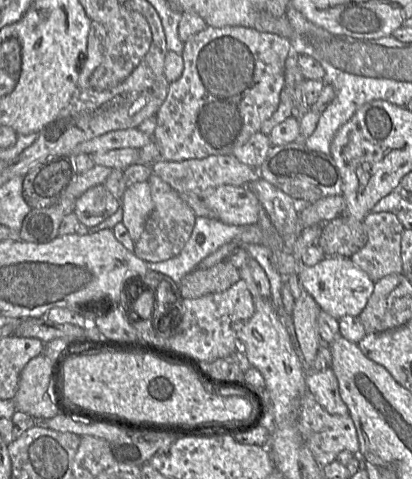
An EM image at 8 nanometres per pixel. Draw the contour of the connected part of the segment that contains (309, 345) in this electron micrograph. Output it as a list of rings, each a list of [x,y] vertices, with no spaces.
[[[303,291],[301,296],[295,300],[292,312],[295,333],[304,358],[304,367],[310,365],[323,343],[318,330],[318,315],[321,311],[315,299]]]

